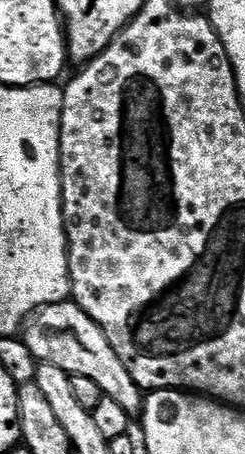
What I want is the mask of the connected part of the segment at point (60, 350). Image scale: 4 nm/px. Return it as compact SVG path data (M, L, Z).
M72 299L60 301L38 309L23 326L23 340L33 358L40 364L59 367L62 371L67 371L70 377L93 380L94 383L99 383L103 396L107 399L115 399L115 403L119 403L119 407L123 407L123 411L127 411L130 415L140 414L143 391L137 386L135 379L131 379L131 371L127 371L127 367L123 367L123 359L119 359L119 355L115 355L115 347L111 347L111 343L107 343L107 335L103 335L103 331L95 323L95 319L91 319L91 315L87 315L81 310L76 301Z

